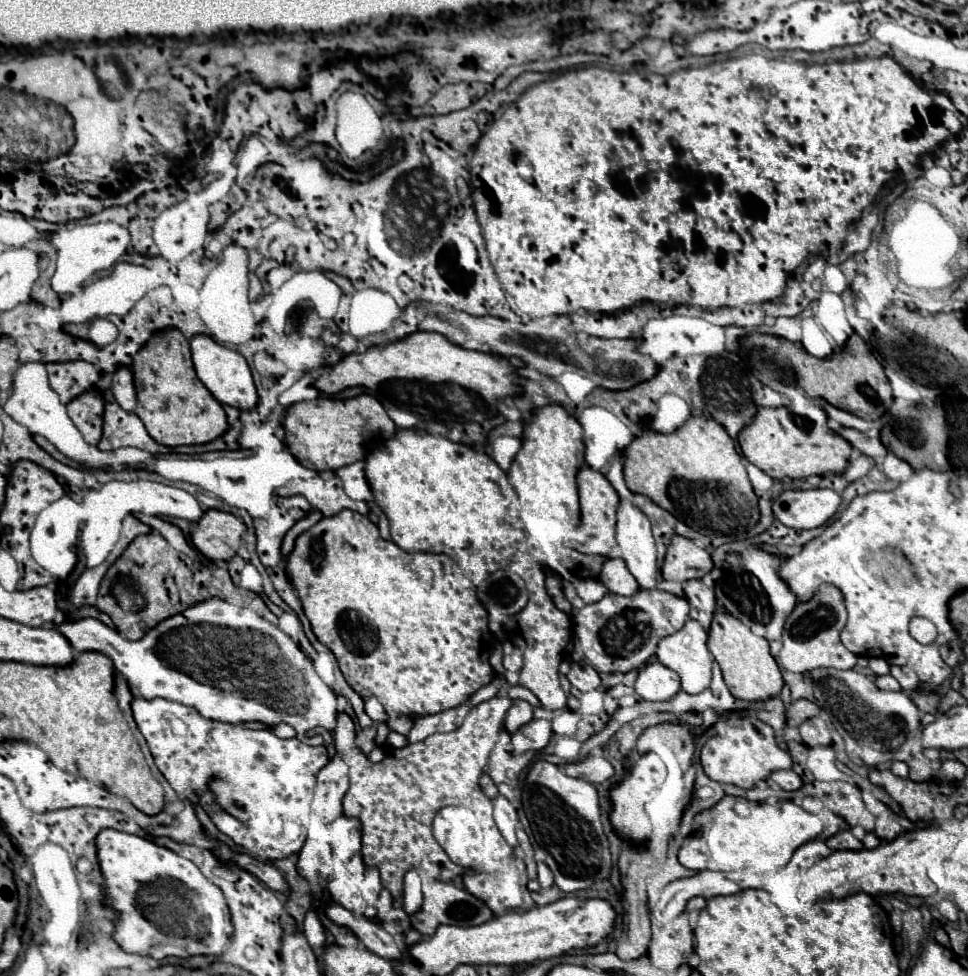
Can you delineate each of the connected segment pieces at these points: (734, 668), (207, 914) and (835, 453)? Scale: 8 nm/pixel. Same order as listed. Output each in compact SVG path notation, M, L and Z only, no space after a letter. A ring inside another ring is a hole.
M716 608L716 614L712 618L712 626L708 632L708 650L712 652L714 660L720 664L724 680L736 698L766 700L770 696L780 694L784 680L776 658L770 654L768 640L756 636L736 616L730 616L722 608Z
M112 828L96 836L96 848L106 896L110 896L110 906L118 914L112 920L112 938L124 952L152 956L156 960L168 956L188 958L194 954L220 956L224 952L234 932L230 908L222 890L196 864L146 838Z
M812 404L808 406L808 414L796 414L786 406L780 408L758 408L754 420L750 426L742 428L738 434L738 444L742 454L756 464L760 470L764 470L768 476L772 476L774 480L782 480L782 478L806 478L812 474L842 474L846 464L848 464L848 456L852 452L852 446L848 440L844 440L840 434L834 434L828 428L828 416L826 412Z

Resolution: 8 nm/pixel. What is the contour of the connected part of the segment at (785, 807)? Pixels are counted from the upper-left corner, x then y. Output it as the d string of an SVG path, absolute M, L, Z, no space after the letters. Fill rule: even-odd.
M724 796L710 810L696 814L698 832L702 836L688 838L678 854L682 866L690 870L720 870L734 872L744 868L778 868L788 864L796 848L822 834L824 824L816 814L810 814L790 800L778 800L774 804L748 802L736 796ZM736 804L746 804L746 814L736 812Z

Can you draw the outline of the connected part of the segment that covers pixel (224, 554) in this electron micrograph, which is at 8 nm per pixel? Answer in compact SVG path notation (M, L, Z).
M206 510L192 532L192 545L208 560L230 560L242 542L246 524L230 512Z

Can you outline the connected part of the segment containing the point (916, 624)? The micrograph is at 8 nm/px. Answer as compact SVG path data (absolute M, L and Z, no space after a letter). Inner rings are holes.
M921 617L911 619L909 631L913 638L923 644L932 643L937 637L937 629L934 624Z

